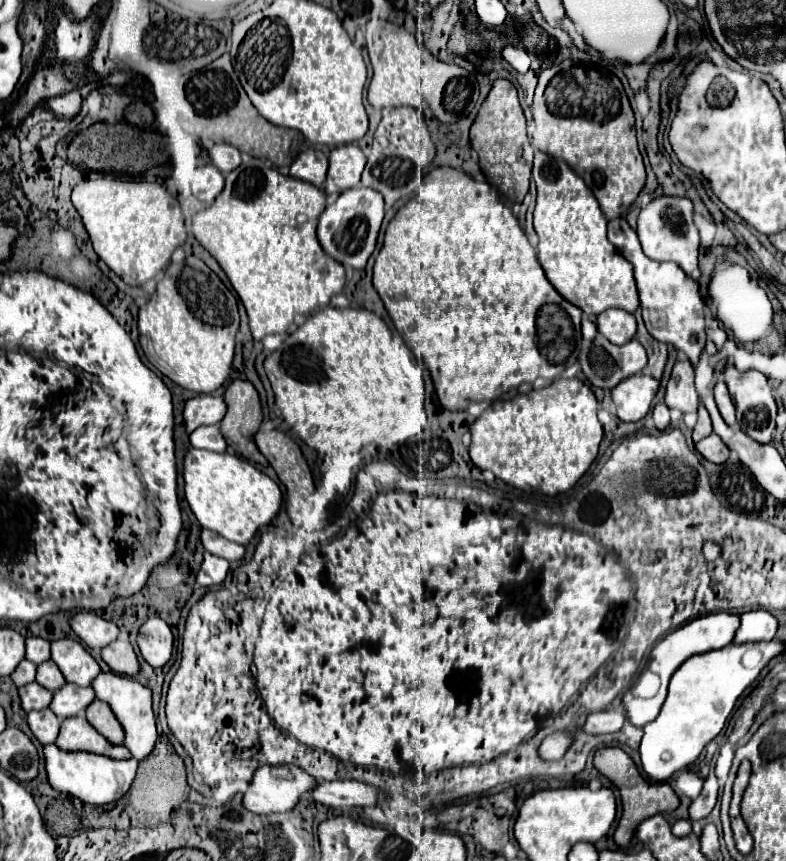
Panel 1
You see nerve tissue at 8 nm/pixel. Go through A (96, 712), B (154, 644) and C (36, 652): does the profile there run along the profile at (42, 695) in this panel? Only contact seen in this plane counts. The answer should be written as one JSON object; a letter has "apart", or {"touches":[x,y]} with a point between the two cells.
{"A":"apart","B":"apart","C":"apart"}

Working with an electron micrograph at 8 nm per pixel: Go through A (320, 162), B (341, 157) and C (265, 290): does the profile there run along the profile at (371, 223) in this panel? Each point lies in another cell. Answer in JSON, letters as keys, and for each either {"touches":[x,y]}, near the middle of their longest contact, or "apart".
{"A":"apart","B":{"touches":[351,187]},"C":{"touches":[321,245]}}

